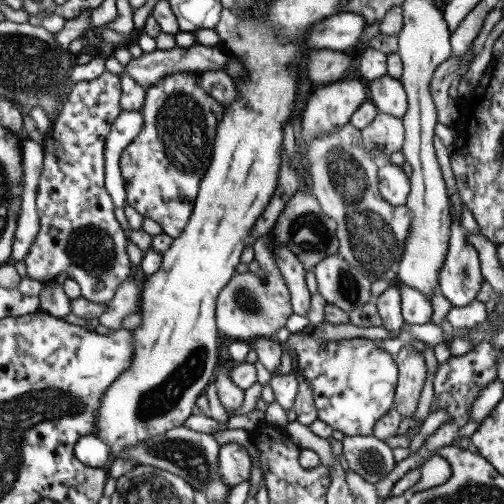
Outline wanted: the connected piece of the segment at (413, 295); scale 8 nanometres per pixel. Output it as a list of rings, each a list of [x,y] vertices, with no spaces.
[[[399,285],[400,313],[405,323],[422,325],[427,324],[434,317],[431,312],[430,299],[414,288]]]

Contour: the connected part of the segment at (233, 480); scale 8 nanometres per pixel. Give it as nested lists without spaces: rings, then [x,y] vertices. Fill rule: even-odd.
[[[229,442],[221,446],[217,452],[217,468],[223,484],[227,485],[227,490],[239,482],[249,480],[250,461],[246,449],[235,442]]]

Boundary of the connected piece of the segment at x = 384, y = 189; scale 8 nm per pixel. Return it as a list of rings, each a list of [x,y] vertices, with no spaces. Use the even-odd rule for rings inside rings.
[[[388,163],[377,169],[377,186],[381,198],[391,206],[404,205],[410,182],[401,167]]]

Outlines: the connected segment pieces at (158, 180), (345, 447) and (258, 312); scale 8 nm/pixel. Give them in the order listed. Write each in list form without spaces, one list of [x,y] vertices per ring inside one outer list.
[[[177,71],[158,78],[155,85],[146,88],[145,100],[143,100],[143,105],[140,106],[140,113],[142,116],[141,130],[139,131],[139,134],[137,134],[137,136],[135,136],[135,138],[133,138],[133,140],[123,149],[118,160],[120,173],[124,180],[126,194],[125,202],[131,206],[133,210],[136,210],[143,218],[150,218],[153,222],[157,222],[161,231],[173,240],[181,235],[183,228],[187,225],[189,215],[193,208],[193,201],[197,196],[199,181],[204,177],[212,155],[215,126],[217,126],[218,120],[222,117],[224,110],[215,99],[205,94],[205,92],[199,88],[197,77],[193,73],[189,73],[188,71]]]
[[[344,436],[341,451],[353,473],[375,485],[395,466],[392,450],[381,439],[370,436]]]
[[[259,236],[258,243],[251,246],[253,259],[257,261],[263,276],[248,271],[235,272],[217,295],[214,312],[217,330],[225,336],[246,342],[255,337],[274,338],[274,334],[284,326],[287,316],[292,313],[289,291],[279,274],[279,269],[275,266],[269,236]]]

